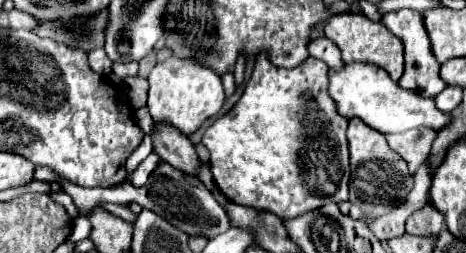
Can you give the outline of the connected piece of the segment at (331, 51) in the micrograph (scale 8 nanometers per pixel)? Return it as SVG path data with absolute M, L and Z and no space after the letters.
M314 38L314 40L310 42L308 50L310 50L310 56L324 60L324 62L326 62L330 68L334 68L334 70L340 70L340 66L342 66L340 50L338 50L328 38Z

